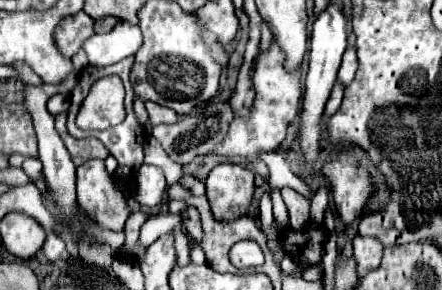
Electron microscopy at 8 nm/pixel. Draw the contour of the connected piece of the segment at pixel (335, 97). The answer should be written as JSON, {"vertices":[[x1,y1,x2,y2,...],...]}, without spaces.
{"vertices":[[335,84,333,90,331,90,331,96,327,100,327,106,325,106,325,118,331,118,337,112,337,108,341,104,341,98,343,98,343,88,339,84]]}

